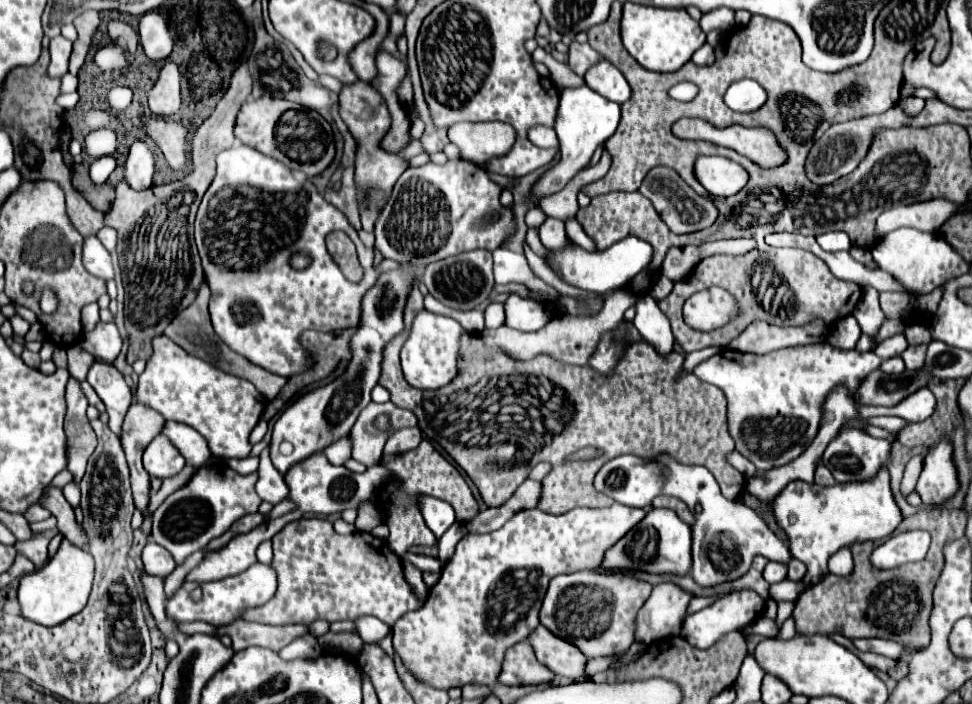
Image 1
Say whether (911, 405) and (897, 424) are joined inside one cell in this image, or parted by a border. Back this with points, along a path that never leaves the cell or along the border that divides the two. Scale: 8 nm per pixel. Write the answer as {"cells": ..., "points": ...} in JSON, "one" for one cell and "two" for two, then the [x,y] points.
{"cells":"two","points":[[862,420],[876,416],[889,416],[903,418],[907,423]]}

